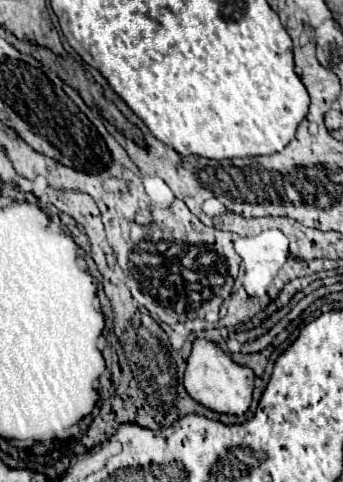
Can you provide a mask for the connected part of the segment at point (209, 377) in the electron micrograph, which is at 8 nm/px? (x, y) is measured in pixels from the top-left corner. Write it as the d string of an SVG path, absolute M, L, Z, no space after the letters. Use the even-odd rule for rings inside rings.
M194 340L192 354L188 358L184 388L192 400L204 404L208 410L218 414L236 414L242 416L248 412L254 392L254 372L236 364L228 354L224 354L216 344L208 340Z

